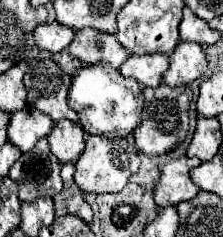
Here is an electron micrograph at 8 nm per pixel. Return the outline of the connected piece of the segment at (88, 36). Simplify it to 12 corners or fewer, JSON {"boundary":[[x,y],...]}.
{"boundary":[[78,31],[68,49],[84,65],[128,59],[114,35]]}

